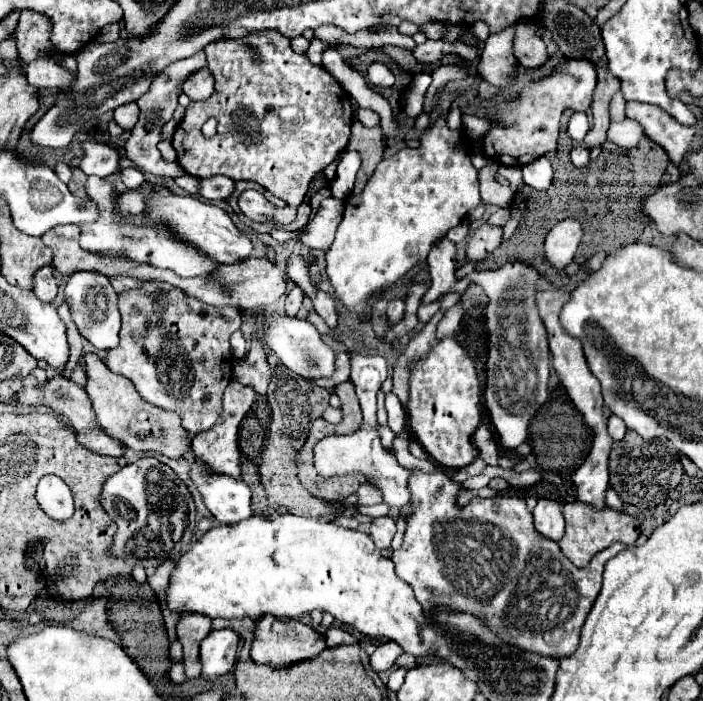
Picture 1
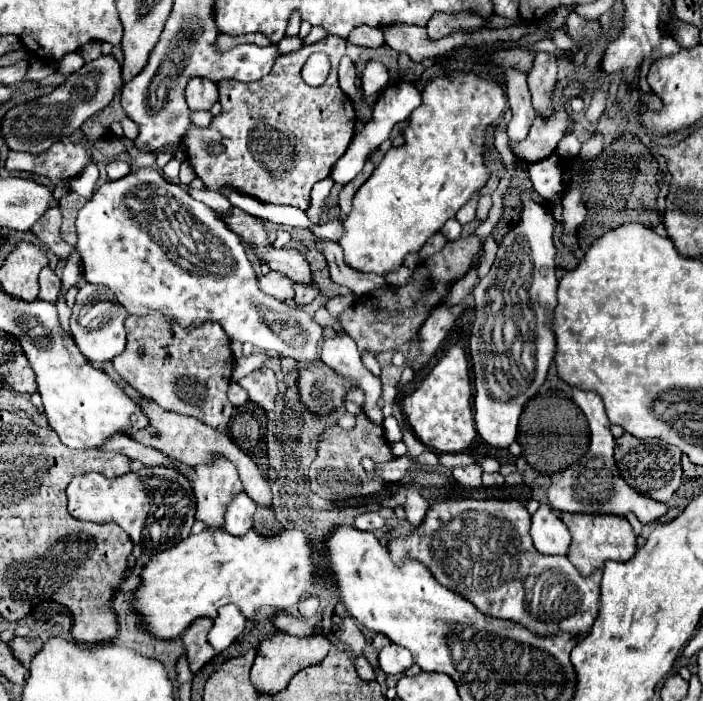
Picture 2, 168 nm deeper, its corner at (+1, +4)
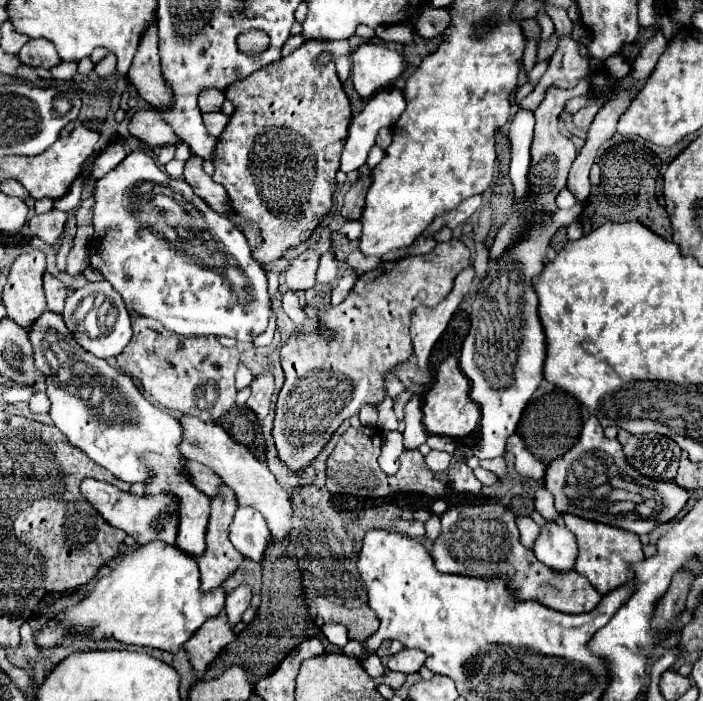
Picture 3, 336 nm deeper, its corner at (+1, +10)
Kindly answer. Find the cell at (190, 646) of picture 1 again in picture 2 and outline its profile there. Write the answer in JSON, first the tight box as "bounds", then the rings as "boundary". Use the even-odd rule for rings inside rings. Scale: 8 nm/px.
{"bounds":[184,618,216,672],"boundary":[[[198,618],[192,622],[192,626],[188,626],[184,630],[184,648],[186,648],[186,656],[188,656],[188,664],[192,672],[198,672],[216,652],[212,650],[212,646],[208,646],[206,634],[212,628],[212,620],[210,618]]]}

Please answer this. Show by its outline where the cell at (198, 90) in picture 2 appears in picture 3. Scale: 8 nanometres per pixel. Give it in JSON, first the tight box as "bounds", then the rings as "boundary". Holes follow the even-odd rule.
{"bounds":[198,88,226,114],"boundary":[[[210,88],[210,90],[204,90],[204,92],[198,96],[198,106],[200,106],[200,110],[202,110],[204,114],[206,114],[206,112],[218,112],[218,110],[222,108],[224,100],[226,100],[226,96],[224,96],[220,90]]]}

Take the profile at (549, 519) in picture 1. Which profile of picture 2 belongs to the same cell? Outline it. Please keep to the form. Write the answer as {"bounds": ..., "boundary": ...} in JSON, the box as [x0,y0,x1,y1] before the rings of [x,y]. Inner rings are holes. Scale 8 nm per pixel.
{"bounds":[530,504,570,554],"boundary":[[[540,504],[540,508],[532,514],[532,530],[530,536],[534,546],[542,554],[566,554],[570,546],[570,532],[560,520],[558,512],[548,504]]]}

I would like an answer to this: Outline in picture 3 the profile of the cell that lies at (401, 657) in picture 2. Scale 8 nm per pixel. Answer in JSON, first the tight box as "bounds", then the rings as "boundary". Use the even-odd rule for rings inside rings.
{"bounds":[386,648,426,674],"boundary":[[[408,648],[396,656],[392,656],[386,664],[388,670],[394,670],[394,672],[404,672],[404,674],[414,674],[418,672],[422,666],[424,666],[424,660],[426,660],[426,654],[422,650],[416,650],[416,648]]]}

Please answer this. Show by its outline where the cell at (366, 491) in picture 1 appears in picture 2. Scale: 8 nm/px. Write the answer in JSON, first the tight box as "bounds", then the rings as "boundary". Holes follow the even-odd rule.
{"bounds":[376,456,414,482],"boundary":[[[402,456],[402,458],[394,458],[394,460],[390,460],[390,462],[384,462],[384,464],[378,464],[378,468],[376,468],[376,474],[380,476],[380,478],[384,478],[384,482],[398,482],[398,480],[402,480],[404,476],[406,476],[406,472],[408,470],[412,470],[414,466],[412,466],[412,458],[408,458],[408,456]]]}

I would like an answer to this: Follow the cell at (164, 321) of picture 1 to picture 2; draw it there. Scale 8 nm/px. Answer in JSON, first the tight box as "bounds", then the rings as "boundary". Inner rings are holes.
{"bounds":[112,312,234,428],"boundary":[[[162,312],[128,316],[124,320],[128,342],[122,354],[112,358],[114,370],[142,396],[156,400],[164,410],[194,416],[206,426],[226,428],[234,406],[226,398],[234,356],[230,338],[218,322],[202,322],[182,328]]]}

